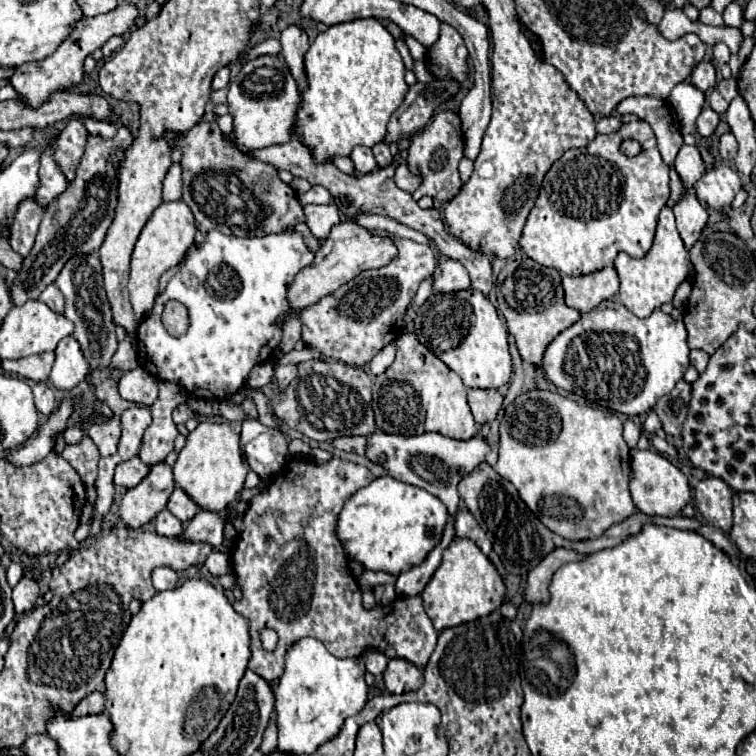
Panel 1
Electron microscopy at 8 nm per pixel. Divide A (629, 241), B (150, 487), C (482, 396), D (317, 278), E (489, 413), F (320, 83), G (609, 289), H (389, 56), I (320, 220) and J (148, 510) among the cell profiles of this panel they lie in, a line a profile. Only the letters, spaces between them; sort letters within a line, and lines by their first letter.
A
B J
C E
D
F H
G
I

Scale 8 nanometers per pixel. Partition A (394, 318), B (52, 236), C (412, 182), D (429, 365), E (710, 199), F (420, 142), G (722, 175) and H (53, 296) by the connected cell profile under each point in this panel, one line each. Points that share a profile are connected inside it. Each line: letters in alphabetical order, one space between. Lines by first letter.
A
B
C
D
E G
F
H

